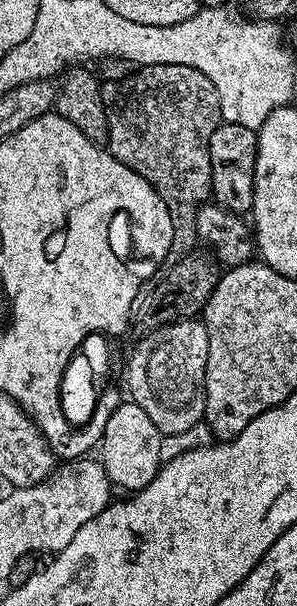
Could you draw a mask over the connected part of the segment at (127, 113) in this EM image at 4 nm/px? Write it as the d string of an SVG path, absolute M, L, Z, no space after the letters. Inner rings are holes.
M189 65L138 66L118 83L106 82L101 99L107 113L107 149L163 197L173 226L169 255L184 256L189 243L198 242L197 210L211 195L209 142L223 121L215 85Z

